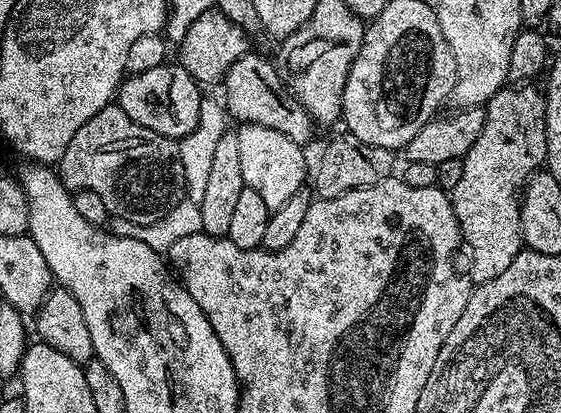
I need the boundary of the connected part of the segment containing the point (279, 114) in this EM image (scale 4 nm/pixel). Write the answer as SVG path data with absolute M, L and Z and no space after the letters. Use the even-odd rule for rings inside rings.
M247 50L240 58L236 58L236 62L232 62L220 88L226 91L225 111L233 119L235 116L239 125L268 126L268 130L280 130L280 134L292 138L292 142L309 145L308 142L316 131L314 120L308 114L308 110L300 106L298 99L291 96L273 59L265 60L264 57L257 56L254 50Z

